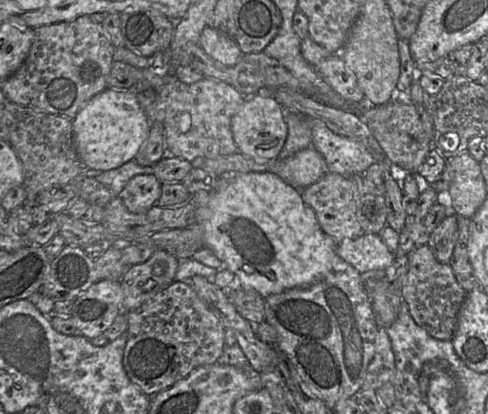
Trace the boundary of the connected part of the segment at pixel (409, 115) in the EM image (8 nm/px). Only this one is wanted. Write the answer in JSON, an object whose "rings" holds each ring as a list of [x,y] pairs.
{"rings":[[[391,99],[374,108],[366,106],[360,109],[365,110],[366,123],[389,161],[407,173],[418,174],[419,168],[432,148],[432,142],[425,131],[417,106]]]}

